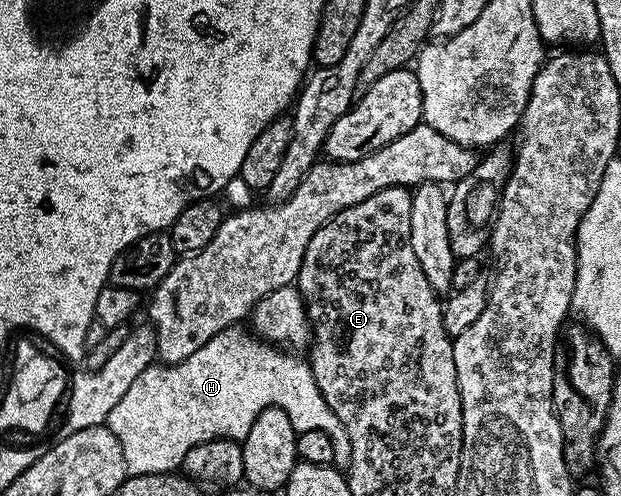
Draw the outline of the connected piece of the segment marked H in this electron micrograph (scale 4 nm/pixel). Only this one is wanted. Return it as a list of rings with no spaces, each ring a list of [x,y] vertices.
[[[232,326],[224,332],[217,333],[197,354],[189,354],[179,364],[152,366],[146,368],[129,386],[125,398],[113,406],[107,419],[107,428],[117,434],[117,442],[121,442],[121,454],[125,454],[125,466],[133,476],[141,474],[161,474],[173,472],[183,467],[185,454],[193,450],[193,446],[201,446],[201,442],[210,440],[238,440],[242,442],[257,422],[257,414],[266,408],[280,408],[289,414],[289,422],[293,422],[296,433],[309,430],[321,430],[333,442],[333,465],[340,472],[347,474],[351,470],[351,443],[349,434],[333,414],[329,402],[317,390],[317,382],[311,373],[310,363],[306,359],[298,360],[298,355],[284,350],[266,340],[259,339],[246,327]]]

